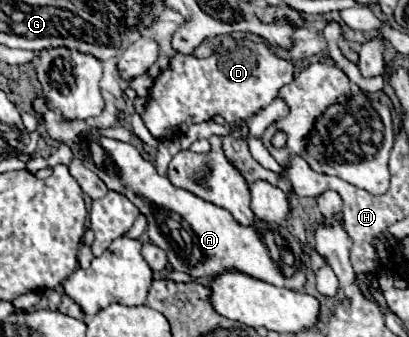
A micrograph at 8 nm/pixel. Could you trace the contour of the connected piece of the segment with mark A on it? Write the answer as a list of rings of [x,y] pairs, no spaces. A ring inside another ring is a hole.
[[[34,97],[32,109],[44,119],[44,127],[54,141],[66,143],[74,159],[82,161],[82,165],[90,171],[98,173],[108,189],[126,193],[126,197],[140,209],[140,213],[146,215],[148,237],[156,247],[166,251],[174,271],[184,271],[200,281],[208,281],[224,271],[240,271],[270,285],[294,291],[300,291],[306,283],[306,263],[302,261],[302,249],[286,227],[260,219],[252,225],[240,225],[226,209],[210,205],[208,201],[194,197],[194,193],[186,193],[184,189],[174,187],[168,177],[158,175],[154,165],[144,159],[132,143],[102,137],[98,129],[88,127],[86,121],[64,119],[58,109],[50,107],[48,99],[44,97]],[[268,233],[278,233],[284,239],[284,251],[290,253],[292,261],[284,259],[282,253],[280,261],[272,259],[270,249],[266,247]]]

